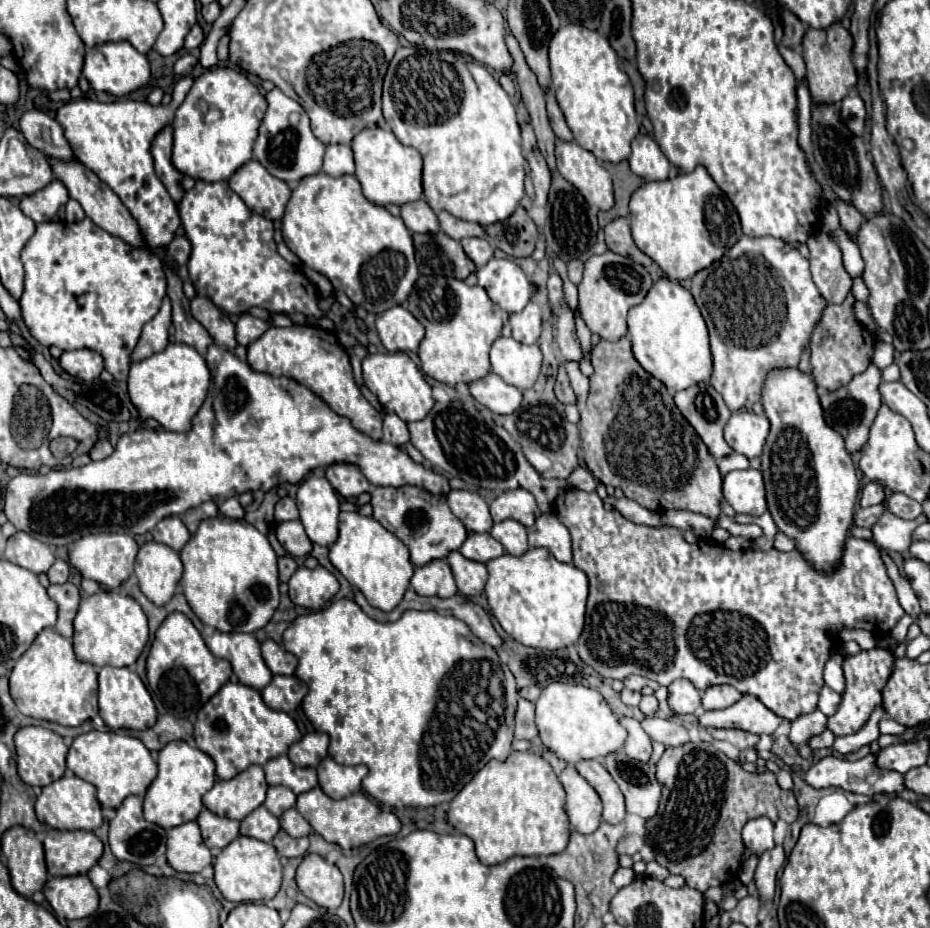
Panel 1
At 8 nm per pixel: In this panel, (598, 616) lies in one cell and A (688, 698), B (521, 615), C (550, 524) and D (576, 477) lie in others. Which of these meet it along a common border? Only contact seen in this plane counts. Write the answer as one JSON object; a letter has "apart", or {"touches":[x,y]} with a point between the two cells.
{"A":{"touches":[688,680]},"B":{"touches":[587,598]},"C":{"touches":[568,532]},"D":{"touches":[582,490]}}

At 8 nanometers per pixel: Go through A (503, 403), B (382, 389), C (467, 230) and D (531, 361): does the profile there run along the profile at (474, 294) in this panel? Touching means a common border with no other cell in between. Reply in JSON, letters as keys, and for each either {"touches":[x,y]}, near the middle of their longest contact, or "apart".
{"A":{"touches":[480,378]},"B":{"touches":[420,369]},"C":"apart","D":{"touches":[489,352]}}

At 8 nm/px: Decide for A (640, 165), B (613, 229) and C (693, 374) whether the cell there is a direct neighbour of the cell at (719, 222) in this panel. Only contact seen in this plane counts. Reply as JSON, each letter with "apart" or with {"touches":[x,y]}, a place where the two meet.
{"A":{"touches":[658,180]},"B":{"touches":[636,244]},"C":{"touches":[672,280]}}

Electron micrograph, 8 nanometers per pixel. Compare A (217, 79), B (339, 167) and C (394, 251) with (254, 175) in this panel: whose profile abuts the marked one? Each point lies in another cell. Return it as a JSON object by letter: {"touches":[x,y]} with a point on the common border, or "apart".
{"A":{"touches":[239,168]},"B":"apart","C":{"touches":[286,203]}}

